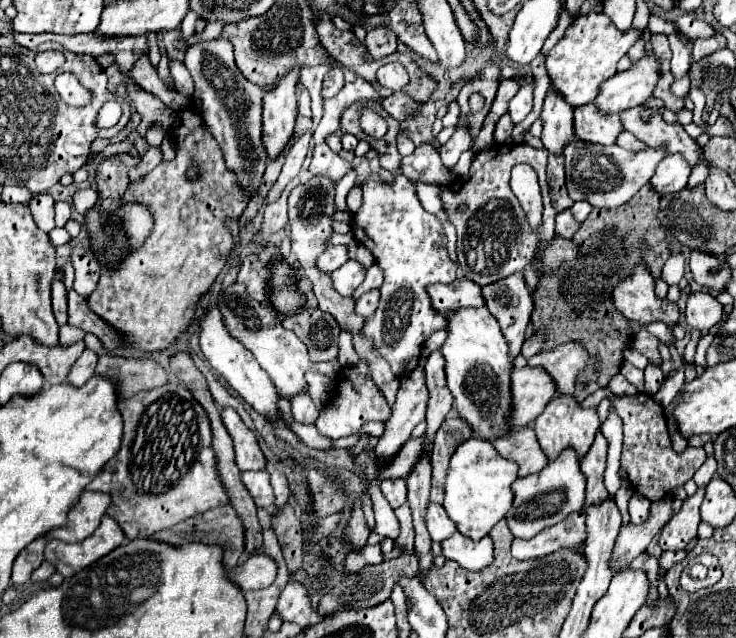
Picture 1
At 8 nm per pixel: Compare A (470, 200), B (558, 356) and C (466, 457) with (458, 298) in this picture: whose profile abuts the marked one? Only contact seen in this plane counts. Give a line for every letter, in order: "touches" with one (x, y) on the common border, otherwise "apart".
A: touches (471, 280)
B: apart
C: apart

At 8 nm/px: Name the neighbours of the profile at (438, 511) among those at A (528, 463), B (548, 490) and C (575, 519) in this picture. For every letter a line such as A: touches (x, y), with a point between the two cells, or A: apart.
A: apart
B: apart
C: apart

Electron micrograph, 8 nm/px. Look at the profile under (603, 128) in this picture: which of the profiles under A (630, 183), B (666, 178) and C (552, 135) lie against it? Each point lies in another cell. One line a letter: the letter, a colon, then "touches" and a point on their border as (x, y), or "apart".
A: touches (594, 143)
B: apart
C: touches (573, 124)

